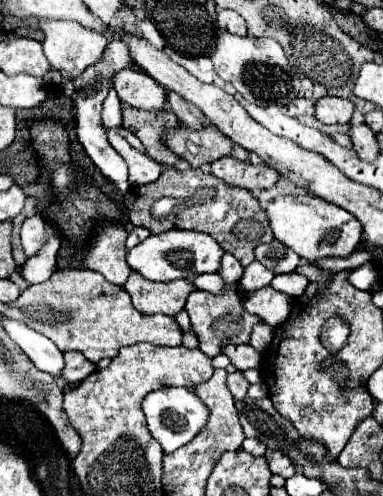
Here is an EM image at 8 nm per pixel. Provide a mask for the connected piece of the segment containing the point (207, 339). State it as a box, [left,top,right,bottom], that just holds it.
[185,283,261,357]

